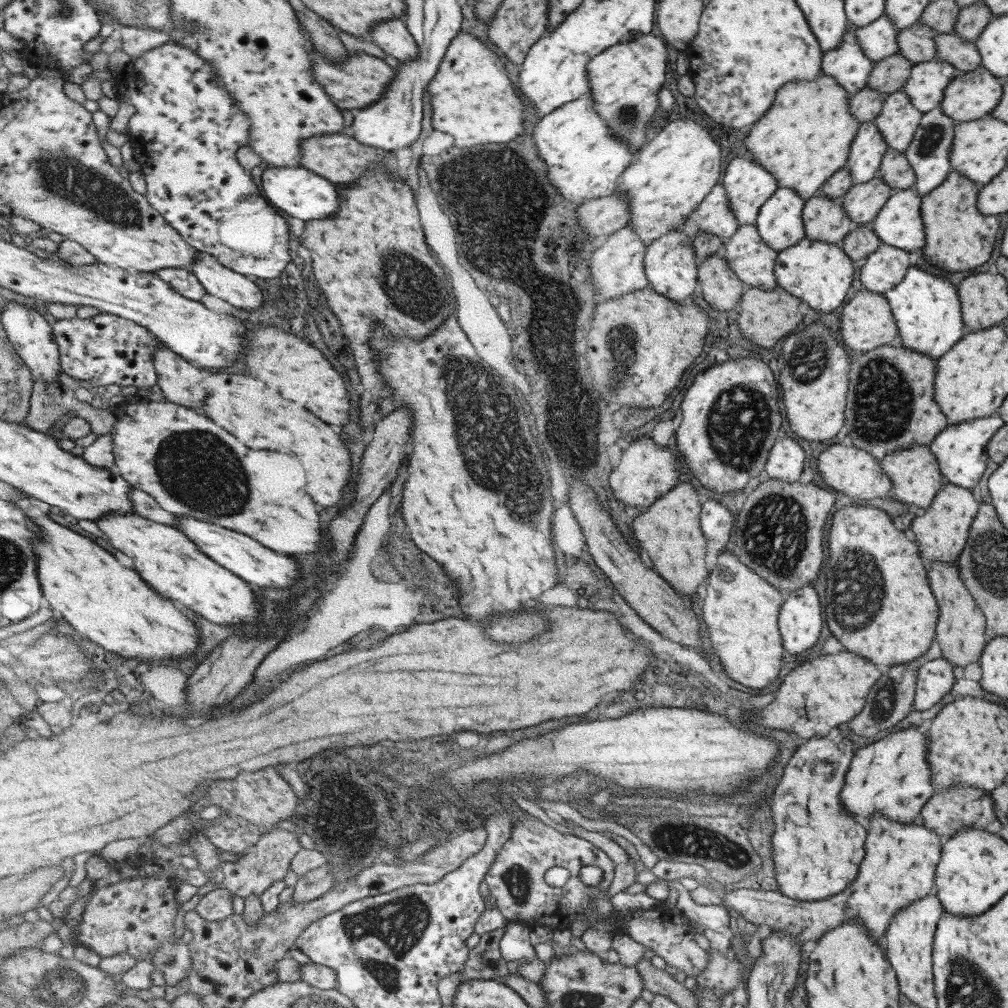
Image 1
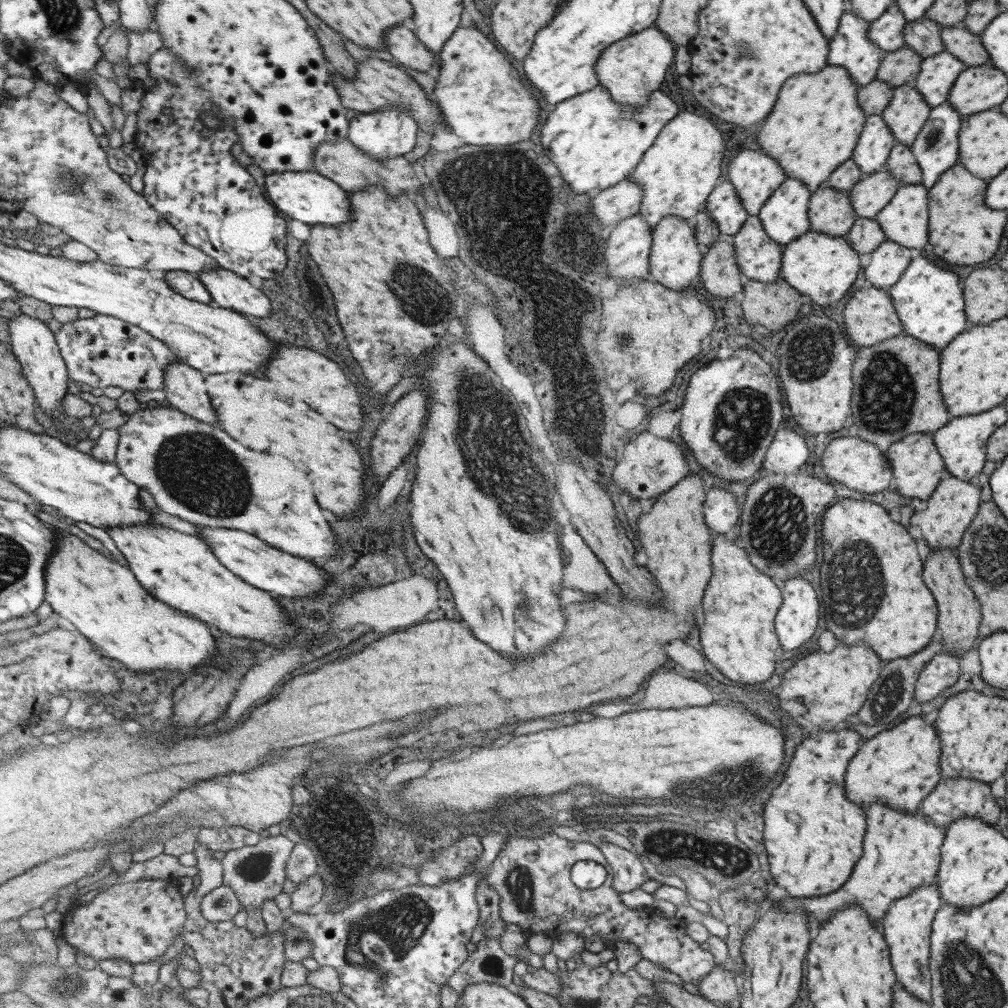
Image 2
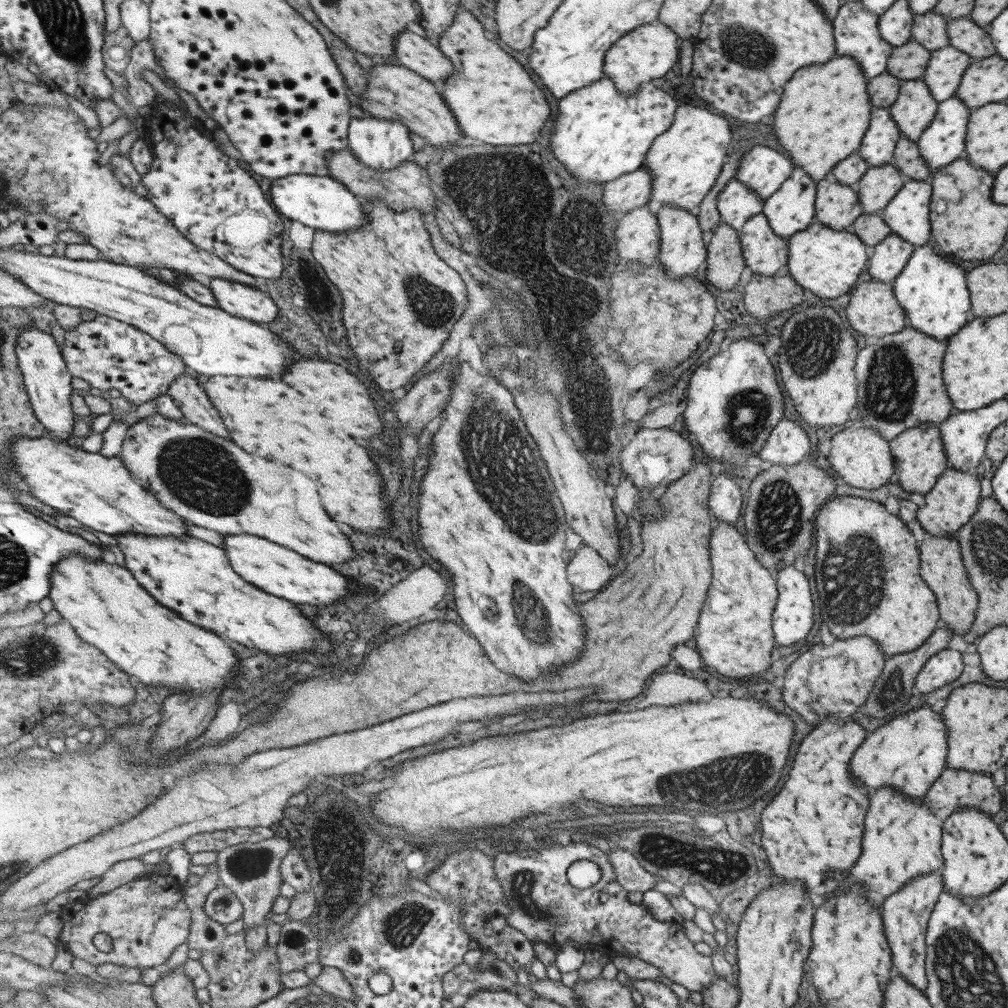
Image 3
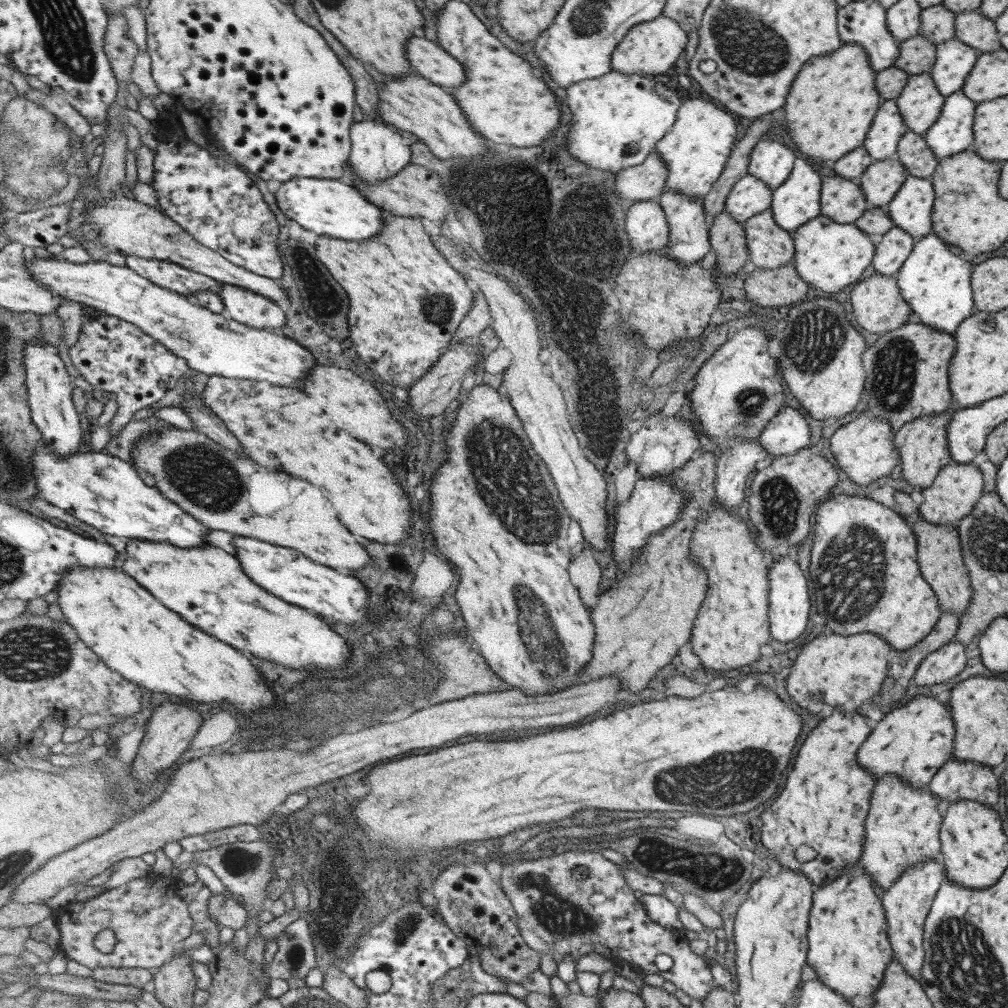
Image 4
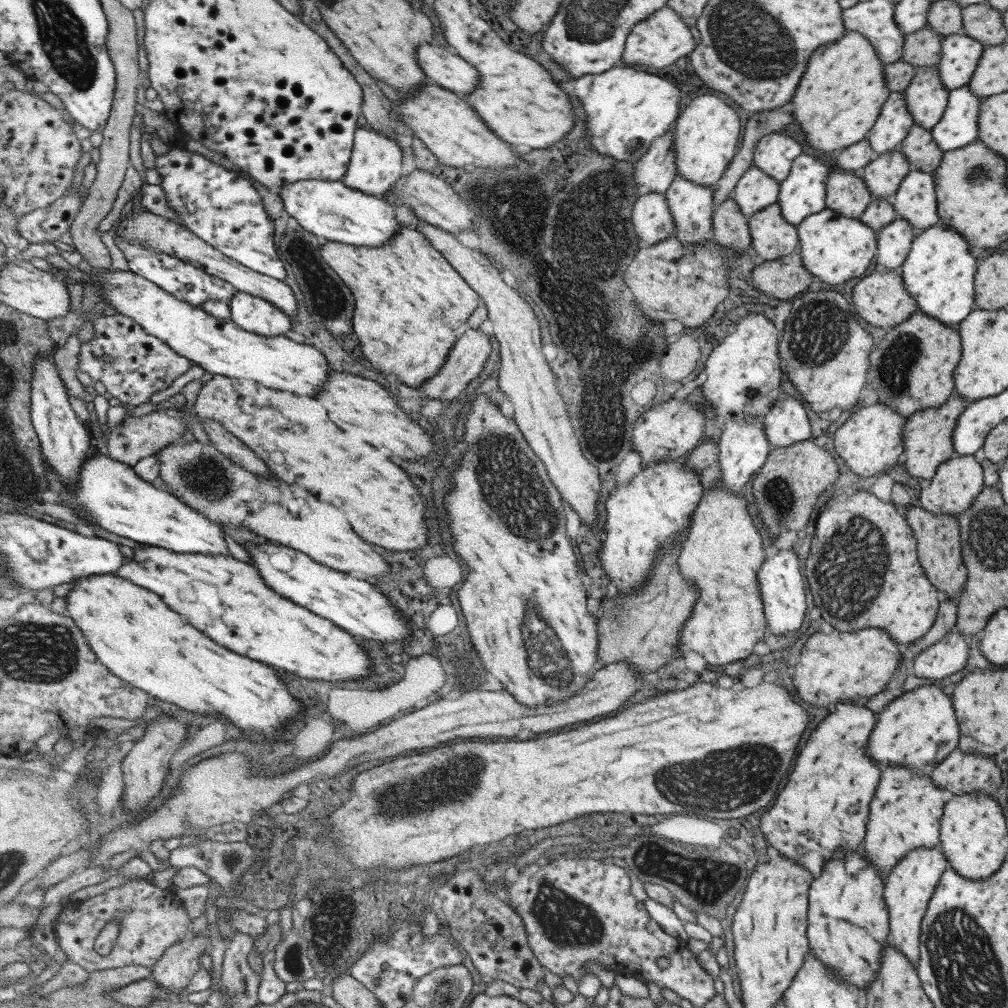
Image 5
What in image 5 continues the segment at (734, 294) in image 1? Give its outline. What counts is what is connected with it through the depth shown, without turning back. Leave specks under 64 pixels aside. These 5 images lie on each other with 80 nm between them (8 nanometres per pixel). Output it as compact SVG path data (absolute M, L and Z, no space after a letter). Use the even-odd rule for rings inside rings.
M732 197L714 208L712 237L721 248L732 252L750 251L750 236L746 215L740 213Z

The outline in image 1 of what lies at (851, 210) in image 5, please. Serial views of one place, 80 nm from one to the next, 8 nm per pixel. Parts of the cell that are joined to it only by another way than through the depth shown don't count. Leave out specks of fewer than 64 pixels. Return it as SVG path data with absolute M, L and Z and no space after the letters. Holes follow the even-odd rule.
M818 193L804 202L801 218L805 238L840 244L845 235L856 227L848 220L839 200Z

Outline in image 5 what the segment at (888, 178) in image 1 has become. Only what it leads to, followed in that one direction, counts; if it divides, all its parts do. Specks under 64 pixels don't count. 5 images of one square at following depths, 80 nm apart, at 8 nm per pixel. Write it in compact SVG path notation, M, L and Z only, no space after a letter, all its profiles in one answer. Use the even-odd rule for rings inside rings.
M918 124L909 127L898 148L907 159L910 171L932 174L938 168L942 158L942 152L933 142L929 129Z

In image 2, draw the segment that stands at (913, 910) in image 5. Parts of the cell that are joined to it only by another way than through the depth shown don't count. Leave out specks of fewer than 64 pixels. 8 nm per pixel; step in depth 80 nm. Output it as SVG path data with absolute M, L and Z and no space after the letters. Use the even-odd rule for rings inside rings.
M936 880L930 884L923 884L912 890L907 896L900 896L892 900L882 920L879 922L879 931L887 943L890 965L892 966L896 983L903 989L917 997L919 1001L929 1004L929 968L927 960L930 955L931 923L937 909L942 904Z

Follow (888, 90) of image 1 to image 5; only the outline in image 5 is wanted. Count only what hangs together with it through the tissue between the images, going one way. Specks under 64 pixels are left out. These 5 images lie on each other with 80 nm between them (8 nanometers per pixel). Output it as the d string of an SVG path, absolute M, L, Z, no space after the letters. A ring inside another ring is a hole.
M925 26L903 38L903 63L913 67L935 67L941 58L942 38Z

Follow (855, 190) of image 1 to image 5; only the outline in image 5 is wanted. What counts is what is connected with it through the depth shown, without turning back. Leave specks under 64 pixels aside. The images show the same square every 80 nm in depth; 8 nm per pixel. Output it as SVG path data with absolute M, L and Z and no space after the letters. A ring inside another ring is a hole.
M899 148L889 150L883 154L877 155L875 161L869 162L859 173L859 177L865 183L867 190L872 195L872 198L890 199L897 190L901 179L910 172L909 163L907 159L899 151Z

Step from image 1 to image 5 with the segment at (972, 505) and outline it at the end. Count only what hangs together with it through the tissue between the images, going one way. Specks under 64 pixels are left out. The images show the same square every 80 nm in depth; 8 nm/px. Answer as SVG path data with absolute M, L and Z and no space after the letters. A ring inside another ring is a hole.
M971 454L950 458L939 464L935 474L929 480L929 485L919 489L918 506L929 513L938 512L941 515L956 517L963 511L967 511L983 487L981 466Z

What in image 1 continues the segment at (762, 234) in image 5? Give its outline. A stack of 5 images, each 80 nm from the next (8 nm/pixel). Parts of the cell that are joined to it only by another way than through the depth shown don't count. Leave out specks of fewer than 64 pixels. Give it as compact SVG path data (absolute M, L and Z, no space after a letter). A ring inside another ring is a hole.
M744 224L727 237L722 259L740 282L759 290L773 290L776 287L772 271L776 254L762 241L754 224Z

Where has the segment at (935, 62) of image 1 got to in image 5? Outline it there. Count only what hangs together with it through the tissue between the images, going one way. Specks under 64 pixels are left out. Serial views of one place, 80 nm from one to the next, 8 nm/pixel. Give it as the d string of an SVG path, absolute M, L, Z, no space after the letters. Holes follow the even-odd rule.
M961 34L942 38L941 58L937 66L939 80L947 91L968 83L984 50L981 43Z

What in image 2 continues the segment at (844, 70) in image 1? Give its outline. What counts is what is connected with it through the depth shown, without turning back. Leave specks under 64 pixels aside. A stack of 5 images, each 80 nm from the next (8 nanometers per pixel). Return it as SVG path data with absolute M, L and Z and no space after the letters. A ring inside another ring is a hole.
M850 9L844 10L839 19L839 27L829 40L827 65L843 67L852 83L859 88L874 79L884 55L867 39L869 24L855 16Z

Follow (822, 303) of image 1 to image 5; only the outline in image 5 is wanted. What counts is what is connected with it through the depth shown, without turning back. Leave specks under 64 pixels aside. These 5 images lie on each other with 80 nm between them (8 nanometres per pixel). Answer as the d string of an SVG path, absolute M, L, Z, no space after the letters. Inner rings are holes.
M824 208L806 216L796 226L800 261L802 267L825 284L836 285L861 276L873 262L876 253L876 238L872 228L858 218L845 218Z

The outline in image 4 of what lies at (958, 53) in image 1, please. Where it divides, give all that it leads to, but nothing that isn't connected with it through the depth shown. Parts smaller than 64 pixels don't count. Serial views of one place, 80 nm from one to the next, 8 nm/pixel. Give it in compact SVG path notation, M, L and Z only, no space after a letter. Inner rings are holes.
M978 9L956 13L954 22L954 38L973 48L977 54L999 50L1001 45L995 22L985 18Z

